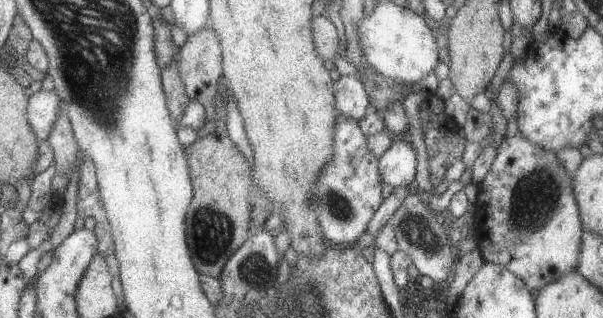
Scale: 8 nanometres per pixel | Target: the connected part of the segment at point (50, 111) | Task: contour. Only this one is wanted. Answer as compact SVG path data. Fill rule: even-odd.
M40 89L29 97L28 122L39 140L49 138L52 127L61 114L61 104L62 100L55 90Z

